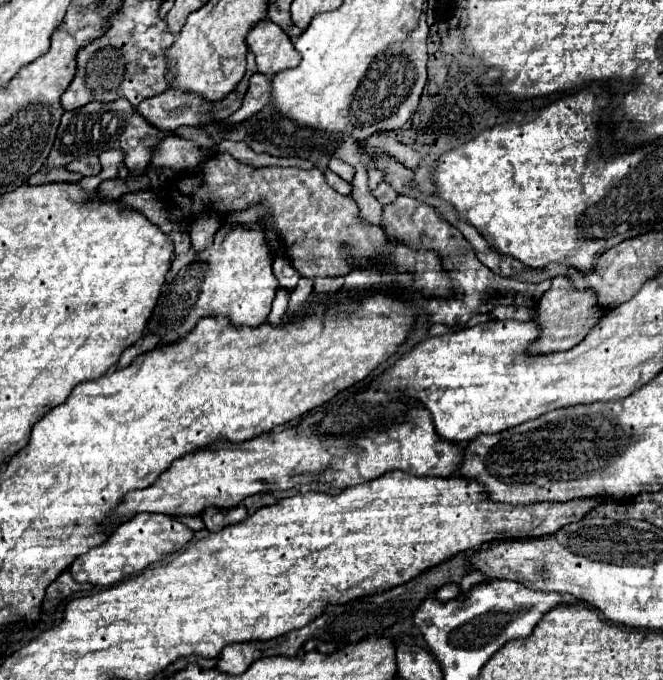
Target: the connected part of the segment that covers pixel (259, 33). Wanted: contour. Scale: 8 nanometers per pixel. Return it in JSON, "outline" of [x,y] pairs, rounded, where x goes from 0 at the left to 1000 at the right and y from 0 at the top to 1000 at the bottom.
{"outline":[[[389,31],[377,43],[371,63],[386,81],[389,107],[401,113],[410,113],[428,101],[440,101],[452,93],[452,81],[446,78],[440,60],[410,31]]]}

